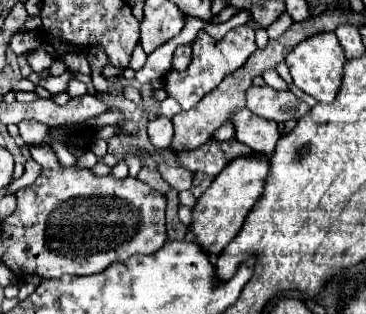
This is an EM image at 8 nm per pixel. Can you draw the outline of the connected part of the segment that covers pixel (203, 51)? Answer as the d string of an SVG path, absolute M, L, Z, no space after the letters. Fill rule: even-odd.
M234 28L222 40L214 40L206 30L200 30L192 42L192 60L190 60L188 68L184 72L170 70L166 76L166 90L172 98L176 98L180 102L182 110L190 110L210 90L214 90L224 80L224 76L238 70L250 58L250 54L254 50L256 50L254 28Z

